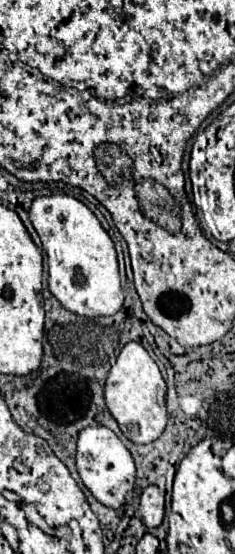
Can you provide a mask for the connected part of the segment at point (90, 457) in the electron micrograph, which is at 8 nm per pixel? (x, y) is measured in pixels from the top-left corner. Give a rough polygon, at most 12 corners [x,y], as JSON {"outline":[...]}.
{"outline":[[106,426],[80,432],[76,468],[100,504],[120,508],[134,460]]}

